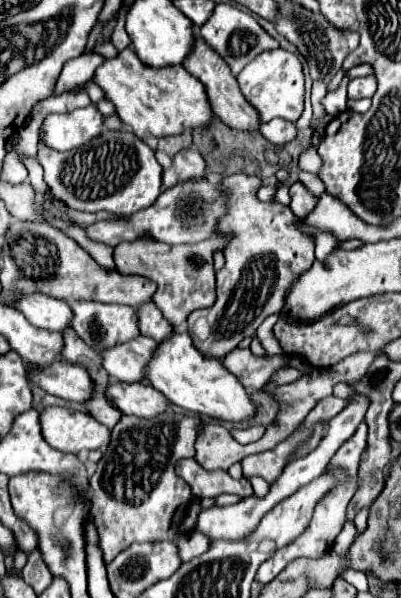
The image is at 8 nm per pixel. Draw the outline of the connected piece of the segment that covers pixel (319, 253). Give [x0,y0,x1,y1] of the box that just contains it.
[314,232,338,260]

